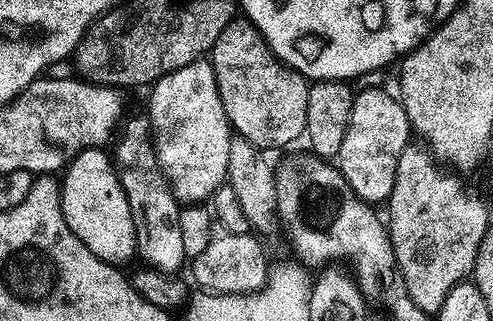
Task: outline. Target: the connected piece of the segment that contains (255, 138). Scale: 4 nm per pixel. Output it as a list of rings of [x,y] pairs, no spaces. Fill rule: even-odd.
[[[231,20],[211,47],[209,59],[217,78],[221,106],[225,106],[234,135],[243,136],[256,148],[266,150],[283,148],[306,133],[309,81],[273,54],[250,20]]]

